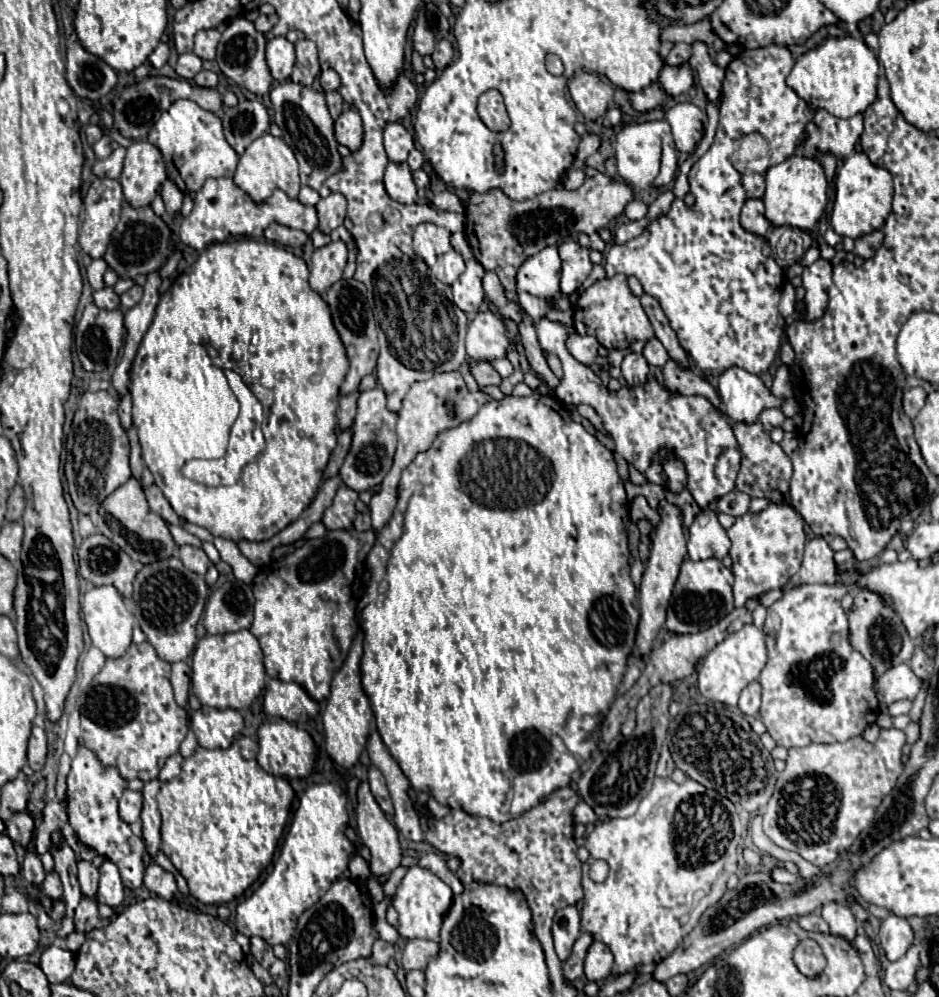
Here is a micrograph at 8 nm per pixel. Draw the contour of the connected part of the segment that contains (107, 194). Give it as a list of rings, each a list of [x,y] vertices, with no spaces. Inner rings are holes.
[[[94,178],[84,198],[84,216],[80,224],[80,248],[92,256],[102,258],[110,242],[112,230],[118,224],[122,210],[122,186],[112,178]]]

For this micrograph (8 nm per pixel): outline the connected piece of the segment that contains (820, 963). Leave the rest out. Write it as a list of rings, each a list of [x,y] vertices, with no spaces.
[[[806,938],[798,944],[796,952],[794,952],[794,964],[798,966],[798,970],[806,976],[816,976],[816,974],[821,974],[822,970],[826,966],[826,958],[822,954],[822,948]]]

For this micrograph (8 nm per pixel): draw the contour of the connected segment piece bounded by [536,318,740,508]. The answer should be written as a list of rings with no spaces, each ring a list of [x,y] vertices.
[[[540,318],[536,332],[542,352],[554,352],[562,360],[564,378],[554,390],[556,398],[566,406],[590,404],[602,416],[604,430],[614,438],[616,452],[622,454],[628,464],[647,463],[648,454],[658,454],[660,450],[672,452],[682,460],[688,474],[688,490],[700,508],[708,508],[710,502],[734,490],[740,466],[738,442],[728,420],[708,398],[682,396],[674,390],[666,390],[654,378],[650,378],[646,386],[622,386],[618,392],[610,392],[590,366],[574,360],[566,350],[566,334],[570,334],[570,328]]]

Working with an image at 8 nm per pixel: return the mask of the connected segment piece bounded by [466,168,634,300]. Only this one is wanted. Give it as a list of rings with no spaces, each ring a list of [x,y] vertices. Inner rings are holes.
[[[586,168],[586,182],[578,190],[554,188],[522,202],[510,200],[500,190],[490,190],[488,194],[470,192],[466,234],[484,270],[496,272],[506,294],[516,300],[516,270],[526,258],[546,246],[560,246],[562,242],[576,240],[578,234],[592,234],[594,230],[606,228],[632,200],[634,190],[628,182],[618,182],[596,168]]]

